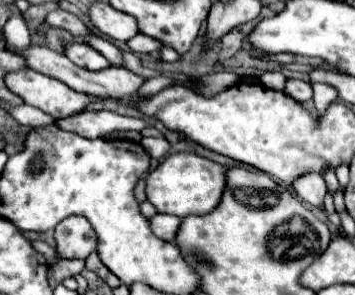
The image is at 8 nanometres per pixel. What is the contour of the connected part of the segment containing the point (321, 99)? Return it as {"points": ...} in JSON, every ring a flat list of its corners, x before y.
{"points":[[313,83,313,101,317,113,325,111,327,105,331,105,337,99,337,91,331,85,325,83]]}

